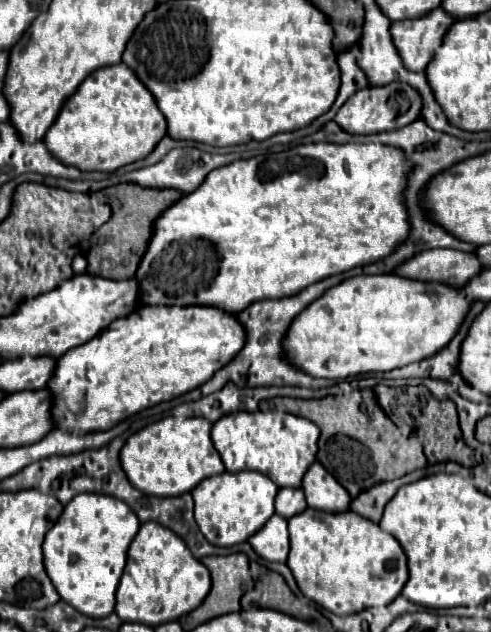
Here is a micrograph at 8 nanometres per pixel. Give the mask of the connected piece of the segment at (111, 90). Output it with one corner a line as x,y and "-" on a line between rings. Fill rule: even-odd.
103,66
103,70
95,70
91,78
87,78
79,90
65,102
55,126
47,130
45,144
51,154
55,154
63,164
77,166
79,170
99,170
99,172
115,172
117,168
147,158
159,140
167,134
167,120
163,118
161,110
155,106
155,98
151,92
135,78
135,72
127,66

